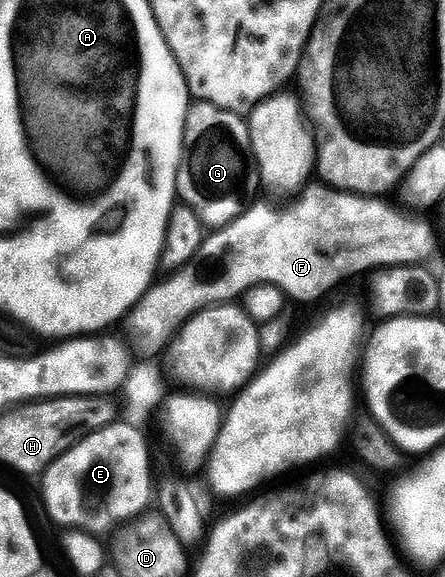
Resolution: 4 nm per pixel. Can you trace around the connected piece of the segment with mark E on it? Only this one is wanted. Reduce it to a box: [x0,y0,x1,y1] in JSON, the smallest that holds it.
[40,422,155,538]

